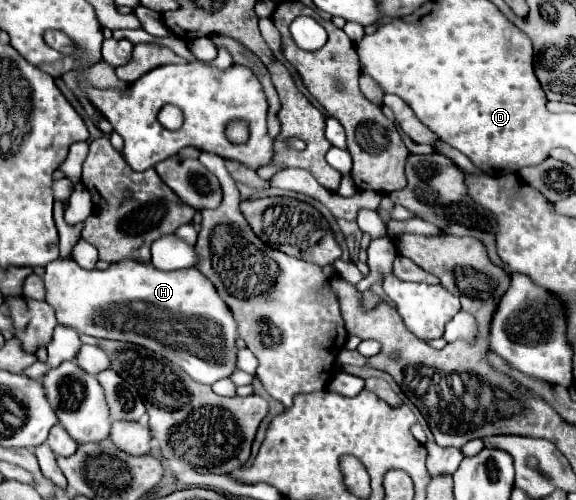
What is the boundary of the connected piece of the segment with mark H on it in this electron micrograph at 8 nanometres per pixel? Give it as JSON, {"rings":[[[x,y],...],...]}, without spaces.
{"rings":[[[58,258],[46,266],[44,282],[46,302],[56,310],[58,322],[76,328],[80,334],[140,344],[178,364],[202,384],[214,384],[220,378],[228,378],[236,370],[236,320],[218,296],[214,284],[198,268],[162,272],[150,262],[120,260],[110,264],[106,270],[84,270],[72,258]]]}

